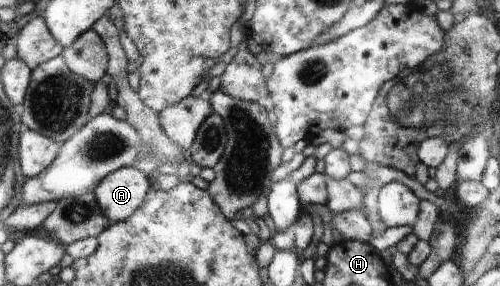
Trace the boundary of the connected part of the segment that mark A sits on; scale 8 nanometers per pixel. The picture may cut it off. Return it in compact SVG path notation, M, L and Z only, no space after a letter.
M123 167L109 174L95 195L112 224L131 218L147 201L150 189L149 177L144 172L136 167Z

